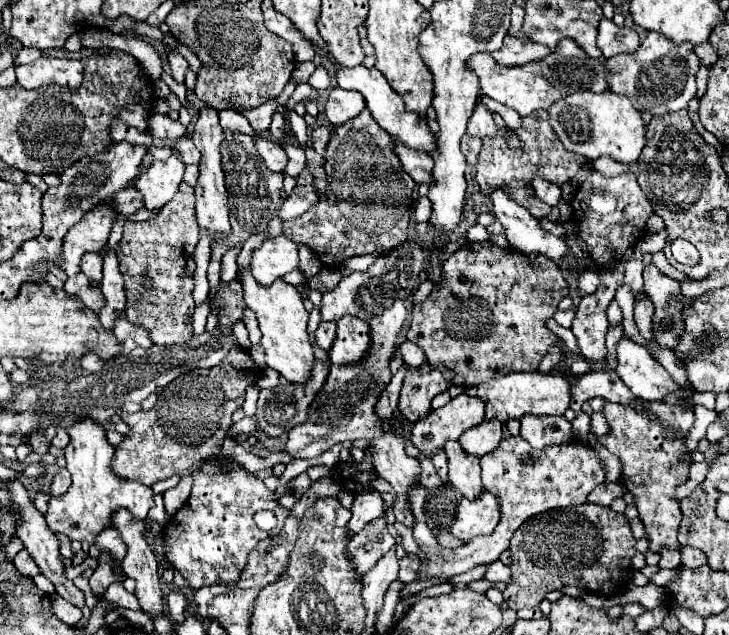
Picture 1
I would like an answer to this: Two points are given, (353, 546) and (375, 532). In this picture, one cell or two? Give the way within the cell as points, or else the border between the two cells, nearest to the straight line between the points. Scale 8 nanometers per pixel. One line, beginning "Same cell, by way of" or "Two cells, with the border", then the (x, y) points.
Same cell, by way of (362, 535)

